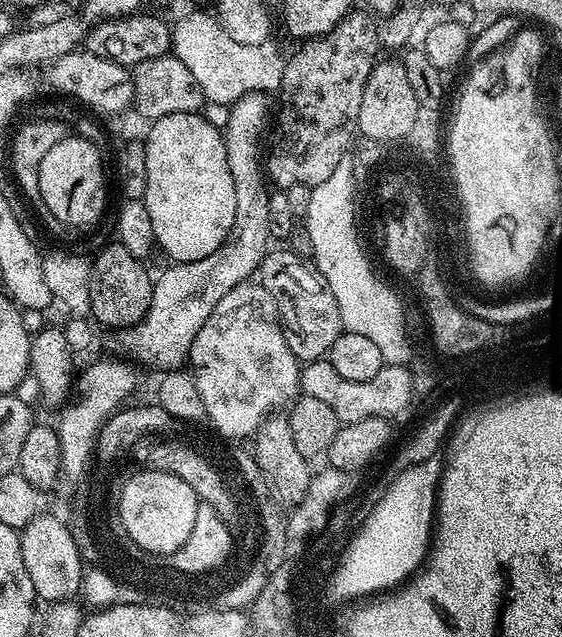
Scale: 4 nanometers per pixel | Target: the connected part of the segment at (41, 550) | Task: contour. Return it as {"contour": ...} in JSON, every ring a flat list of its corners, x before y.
{"contour":[[38,514,27,527,20,529,19,535,23,566,27,566,27,574,31,577,31,586,37,600,52,602,74,599,78,595,76,592,82,591,82,560,66,521,61,516]]}

